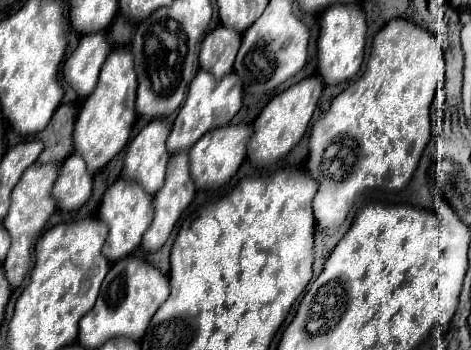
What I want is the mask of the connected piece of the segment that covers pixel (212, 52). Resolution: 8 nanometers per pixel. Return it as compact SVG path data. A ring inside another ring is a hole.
M217 26L201 42L199 64L201 70L211 72L215 78L223 78L233 70L233 60L241 44L241 34L237 30Z

